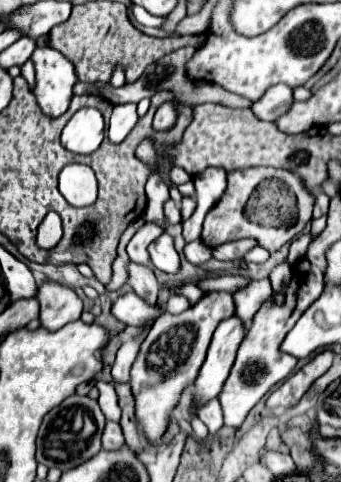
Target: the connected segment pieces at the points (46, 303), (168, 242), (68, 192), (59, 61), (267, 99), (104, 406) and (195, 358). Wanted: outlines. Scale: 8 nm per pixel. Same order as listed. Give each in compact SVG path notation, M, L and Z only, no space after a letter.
M44 282L36 294L40 302L40 322L46 330L60 330L68 322L76 322L82 316L82 300L76 292L58 282Z
M162 234L160 238L156 238L150 246L148 246L148 252L150 252L150 258L152 258L152 264L154 268L162 270L162 272L178 272L180 268L180 256L174 248L174 240L170 238L170 234Z
M68 164L60 172L60 192L72 206L88 206L98 195L96 174L90 166Z
M38 46L34 50L36 90L34 96L46 116L58 118L70 108L74 84L78 82L74 64L58 50Z
M276 84L272 86L264 98L260 98L258 102L252 104L252 112L260 118L260 120L268 120L268 122L276 122L280 116L284 116L284 112L294 104L294 96L292 96L292 88L286 84Z
M97 381L96 387L99 391L98 404L106 420L119 422L122 411L114 386L112 383Z
M208 292L200 302L184 310L182 314L162 314L160 320L156 320L150 328L130 372L130 388L136 400L136 420L140 432L150 444L162 442L172 410L178 406L182 392L192 386L196 374L200 372L200 366L204 364L206 350L216 326L232 316L236 316L232 294Z

